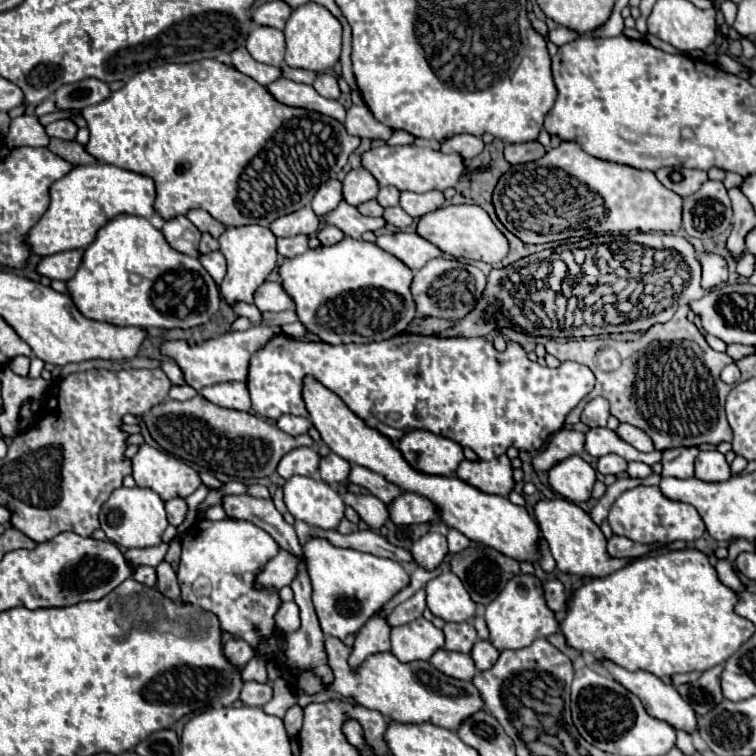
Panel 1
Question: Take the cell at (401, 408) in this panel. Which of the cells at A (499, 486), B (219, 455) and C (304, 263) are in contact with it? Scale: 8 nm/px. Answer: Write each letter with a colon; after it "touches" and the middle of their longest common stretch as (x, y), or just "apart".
A: touches (492, 458)
B: touches (258, 415)
C: touches (362, 343)

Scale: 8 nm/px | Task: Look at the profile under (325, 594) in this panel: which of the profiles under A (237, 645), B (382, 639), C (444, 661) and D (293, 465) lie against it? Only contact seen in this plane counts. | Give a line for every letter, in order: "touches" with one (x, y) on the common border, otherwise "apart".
A: apart
B: touches (366, 622)
C: apart
D: apart

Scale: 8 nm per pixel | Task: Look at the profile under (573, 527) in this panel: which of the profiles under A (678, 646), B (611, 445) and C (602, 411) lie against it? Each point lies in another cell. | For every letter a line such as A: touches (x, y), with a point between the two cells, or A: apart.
A: touches (611, 572)
B: apart
C: apart

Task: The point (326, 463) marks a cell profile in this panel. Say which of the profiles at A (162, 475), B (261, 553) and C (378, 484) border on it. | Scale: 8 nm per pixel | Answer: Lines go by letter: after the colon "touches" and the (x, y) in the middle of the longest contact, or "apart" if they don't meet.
A: apart
B: apart
C: touches (349, 473)

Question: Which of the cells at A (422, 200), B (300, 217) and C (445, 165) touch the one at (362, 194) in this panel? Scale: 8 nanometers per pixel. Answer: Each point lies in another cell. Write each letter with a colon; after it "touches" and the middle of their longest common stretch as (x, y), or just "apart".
A: apart
B: apart
C: touches (370, 173)

